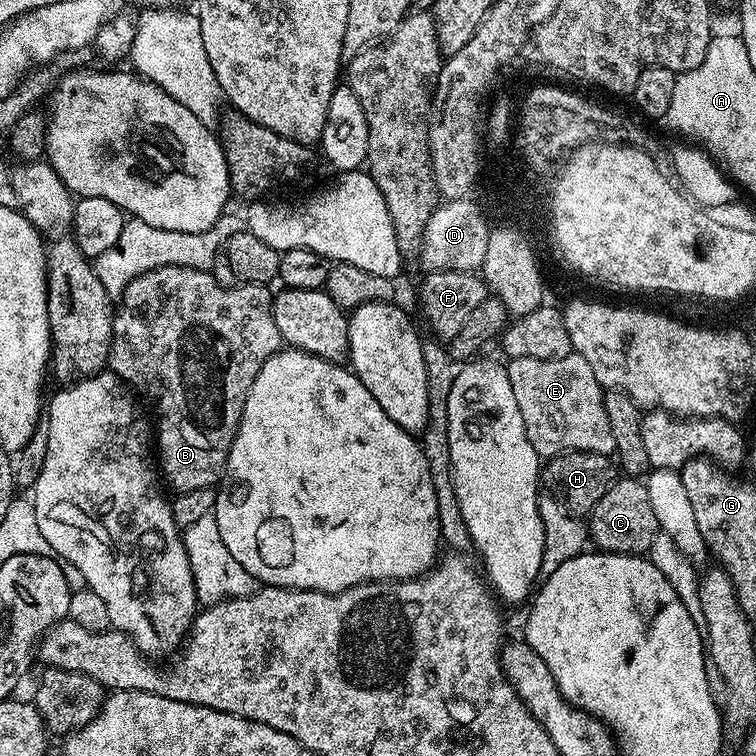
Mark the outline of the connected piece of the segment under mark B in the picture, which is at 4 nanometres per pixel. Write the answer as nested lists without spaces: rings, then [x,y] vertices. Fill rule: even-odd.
[[[161,263],[159,266],[152,266],[148,271],[136,276],[130,282],[124,290],[124,295],[119,301],[112,318],[112,348],[108,352],[108,364],[111,371],[115,372],[129,388],[135,390],[139,395],[141,392],[152,403],[152,408],[156,411],[156,420],[154,416],[154,444],[155,447],[156,444],[160,447],[160,464],[158,460],[158,468],[162,476],[162,471],[164,471],[165,477],[163,476],[163,479],[166,484],[166,479],[168,479],[169,486],[176,488],[175,491],[177,493],[198,490],[199,488],[211,488],[221,483],[224,467],[230,454],[230,446],[236,437],[244,403],[252,385],[248,364],[259,366],[265,360],[270,359],[275,352],[281,351],[282,348],[282,339],[278,326],[275,325],[275,320],[272,317],[269,301],[260,300],[259,294],[252,292],[252,288],[248,284],[242,285],[241,288],[224,289],[212,276],[214,275],[211,271],[188,269],[186,266],[180,265]]]

